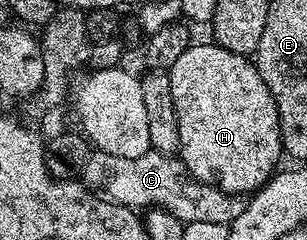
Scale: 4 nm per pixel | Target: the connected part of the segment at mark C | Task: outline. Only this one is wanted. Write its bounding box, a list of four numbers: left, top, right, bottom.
[82,150,245,224]

